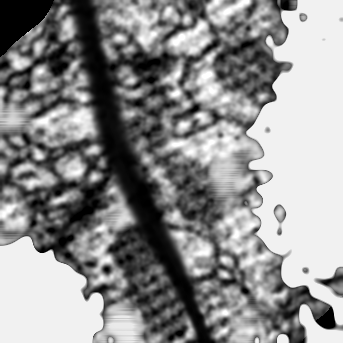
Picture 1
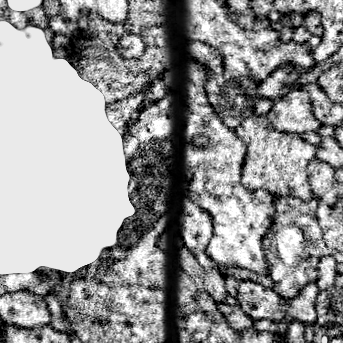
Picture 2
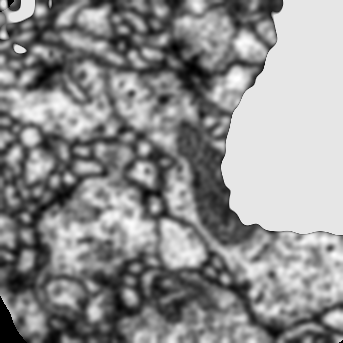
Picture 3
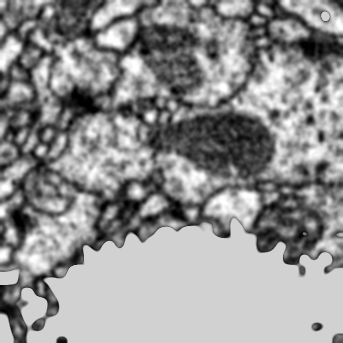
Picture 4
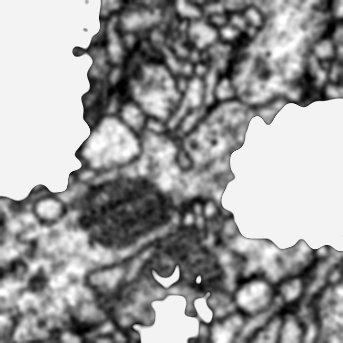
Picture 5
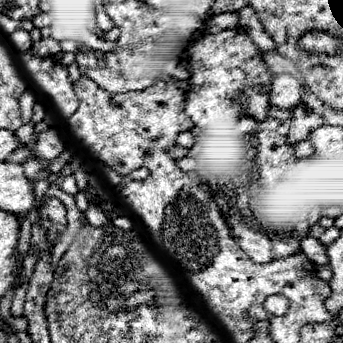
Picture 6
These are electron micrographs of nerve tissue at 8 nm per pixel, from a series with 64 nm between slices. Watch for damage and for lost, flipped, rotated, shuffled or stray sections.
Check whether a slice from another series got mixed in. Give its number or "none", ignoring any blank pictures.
2

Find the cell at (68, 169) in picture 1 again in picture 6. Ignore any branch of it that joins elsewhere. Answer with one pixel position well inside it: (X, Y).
(49, 145)

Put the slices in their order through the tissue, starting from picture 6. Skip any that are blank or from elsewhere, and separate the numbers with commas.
6, 5, 4, 3, 1

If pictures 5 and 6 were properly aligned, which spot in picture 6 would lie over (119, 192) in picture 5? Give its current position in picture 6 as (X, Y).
(174, 237)

